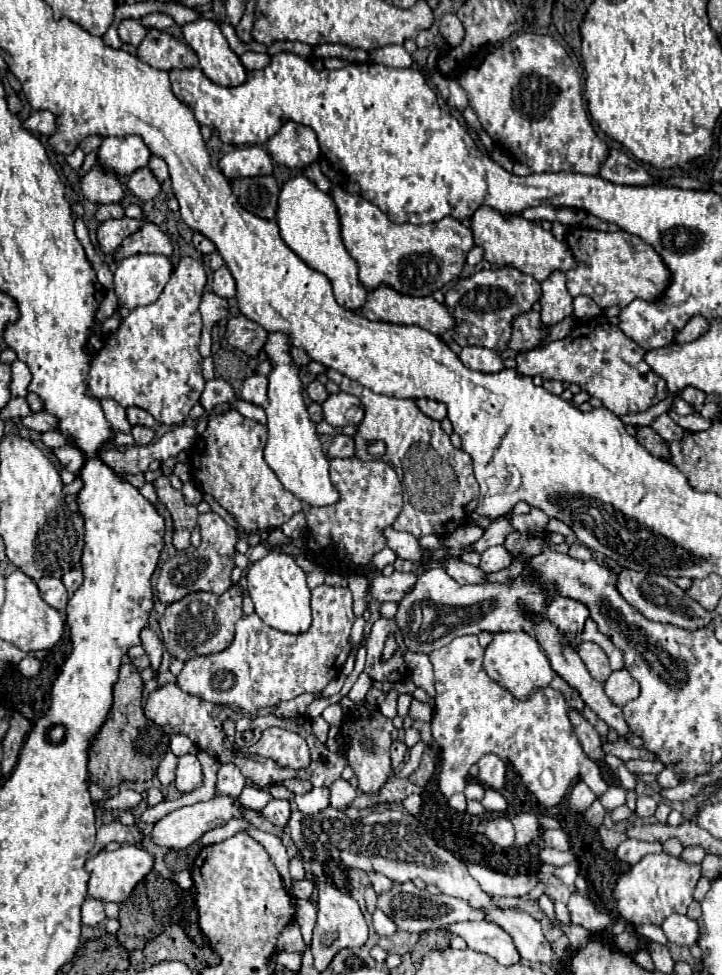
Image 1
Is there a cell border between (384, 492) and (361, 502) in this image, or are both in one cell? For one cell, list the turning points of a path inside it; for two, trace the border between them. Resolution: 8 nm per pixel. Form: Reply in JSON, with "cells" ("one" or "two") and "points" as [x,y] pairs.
{"cells":"one","points":[[374,504]]}

